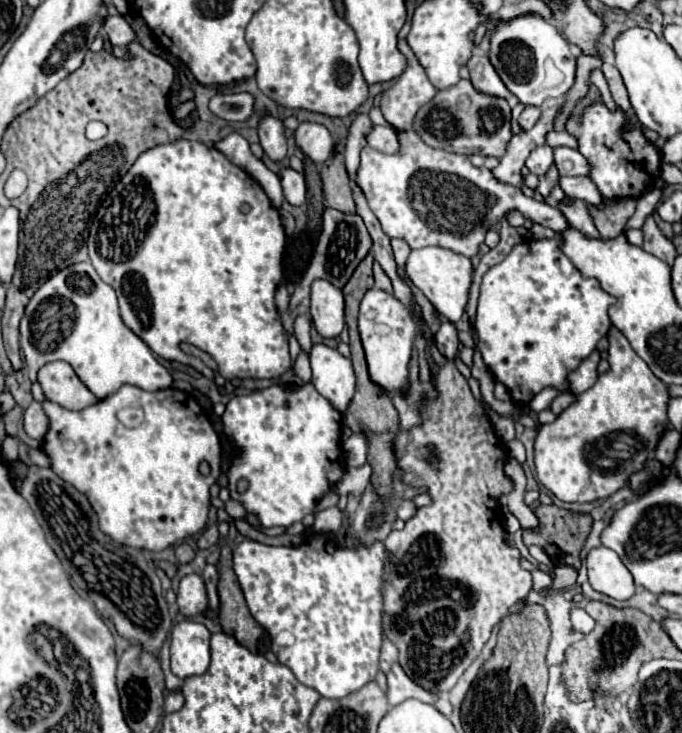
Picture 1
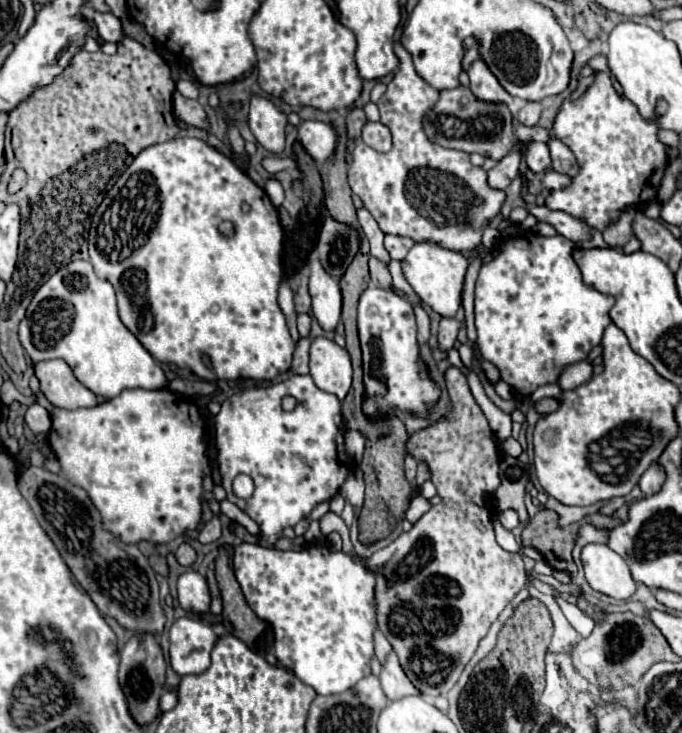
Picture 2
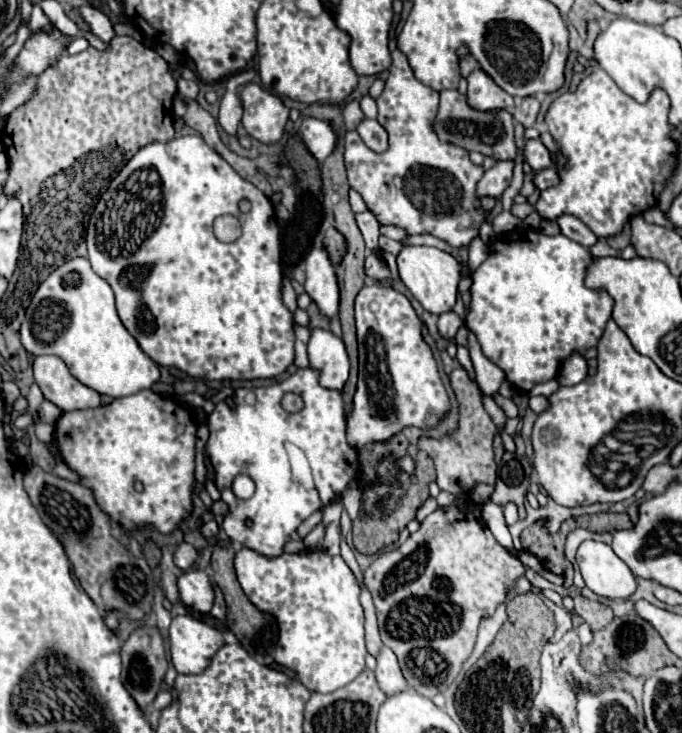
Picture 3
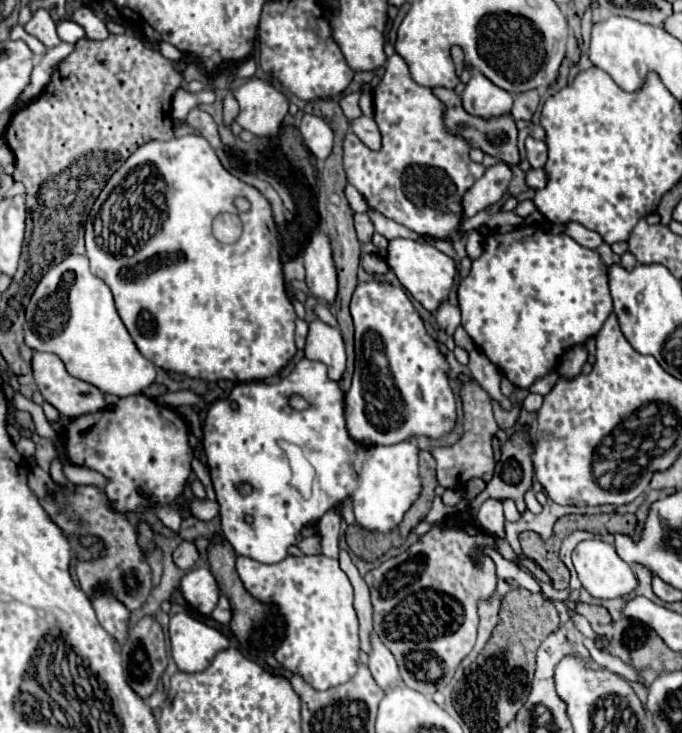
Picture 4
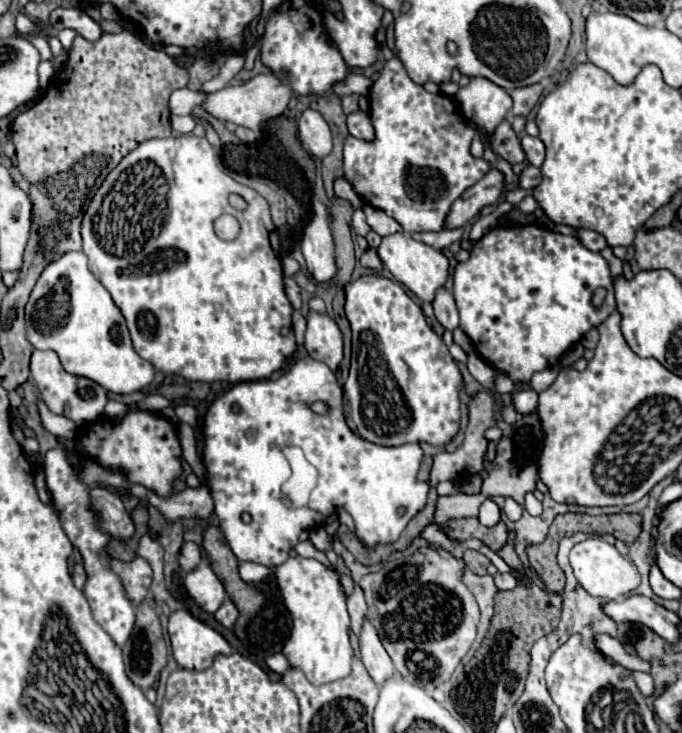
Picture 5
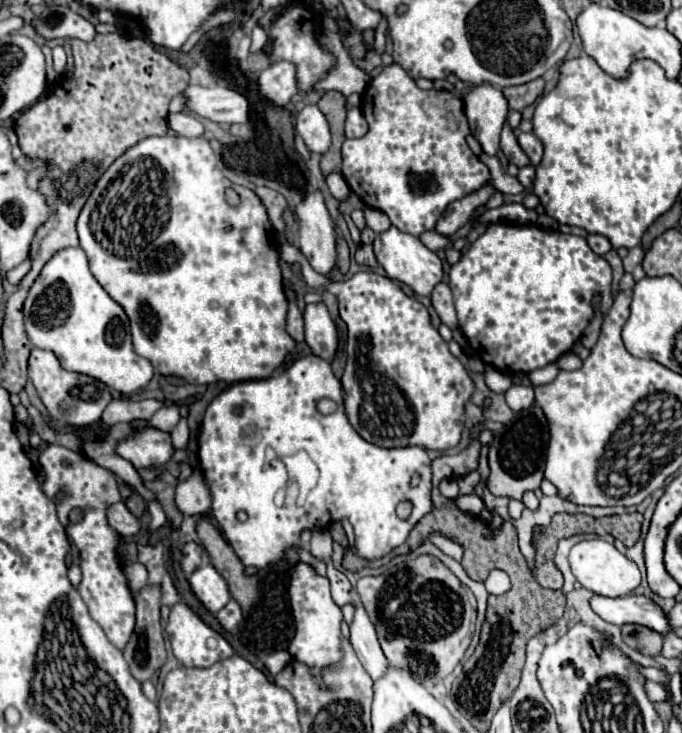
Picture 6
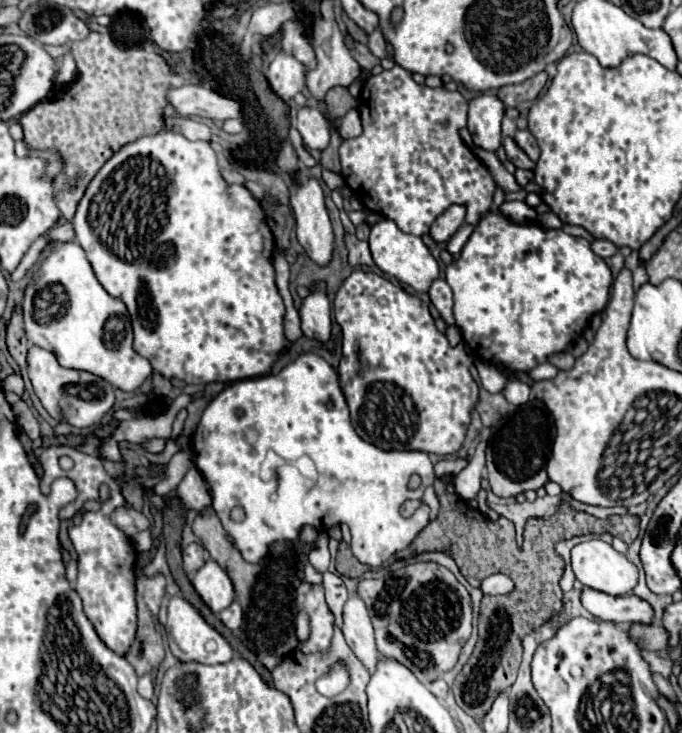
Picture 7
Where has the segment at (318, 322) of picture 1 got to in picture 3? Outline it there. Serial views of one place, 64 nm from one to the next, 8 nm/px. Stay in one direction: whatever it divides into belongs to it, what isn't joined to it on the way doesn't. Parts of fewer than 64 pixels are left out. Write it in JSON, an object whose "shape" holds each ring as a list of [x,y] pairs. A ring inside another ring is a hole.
{"shape":[[[324,246],[312,248],[304,258],[304,266],[306,266],[306,284],[304,284],[306,292],[318,304],[324,316],[336,316],[338,282],[326,248]]]}

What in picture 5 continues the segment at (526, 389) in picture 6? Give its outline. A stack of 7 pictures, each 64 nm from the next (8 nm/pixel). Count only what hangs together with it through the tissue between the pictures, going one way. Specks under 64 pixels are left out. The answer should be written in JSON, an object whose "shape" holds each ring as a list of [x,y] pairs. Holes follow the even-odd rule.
{"shape":[[[528,388],[528,390],[518,390],[518,392],[512,392],[512,402],[514,402],[514,410],[520,412],[520,414],[528,414],[530,410],[536,410],[536,404],[538,404],[538,394]]]}

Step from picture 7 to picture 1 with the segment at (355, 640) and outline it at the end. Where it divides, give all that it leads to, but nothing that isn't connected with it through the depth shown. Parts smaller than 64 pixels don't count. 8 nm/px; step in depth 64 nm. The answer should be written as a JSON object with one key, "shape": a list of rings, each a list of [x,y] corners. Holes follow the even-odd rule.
{"shape":[[[392,664],[392,668],[386,672],[388,682],[388,702],[394,706],[406,698],[418,698],[422,702],[434,702],[436,696],[428,690],[422,690],[418,684],[414,684],[406,672],[400,668],[400,664]]]}

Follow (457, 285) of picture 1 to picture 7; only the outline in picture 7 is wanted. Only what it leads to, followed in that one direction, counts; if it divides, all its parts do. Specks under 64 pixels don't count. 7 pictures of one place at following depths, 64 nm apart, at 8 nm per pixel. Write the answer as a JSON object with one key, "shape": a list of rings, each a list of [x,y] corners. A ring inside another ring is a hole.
{"shape":[[[382,218],[382,220],[378,220],[376,224],[370,226],[368,244],[370,244],[374,264],[384,274],[390,274],[398,282],[412,286],[416,292],[426,292],[430,288],[430,282],[434,278],[438,278],[438,262],[432,258],[430,250],[422,242],[422,238],[398,230],[398,226],[388,218]]]}

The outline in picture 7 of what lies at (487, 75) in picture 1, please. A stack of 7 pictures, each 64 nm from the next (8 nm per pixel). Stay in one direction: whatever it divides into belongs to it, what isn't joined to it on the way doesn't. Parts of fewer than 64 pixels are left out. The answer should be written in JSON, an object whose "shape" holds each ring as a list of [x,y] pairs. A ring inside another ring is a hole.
{"shape":[[[482,94],[470,102],[468,108],[468,132],[472,134],[474,146],[496,152],[502,136],[500,122],[504,116],[504,104],[494,94]]]}

